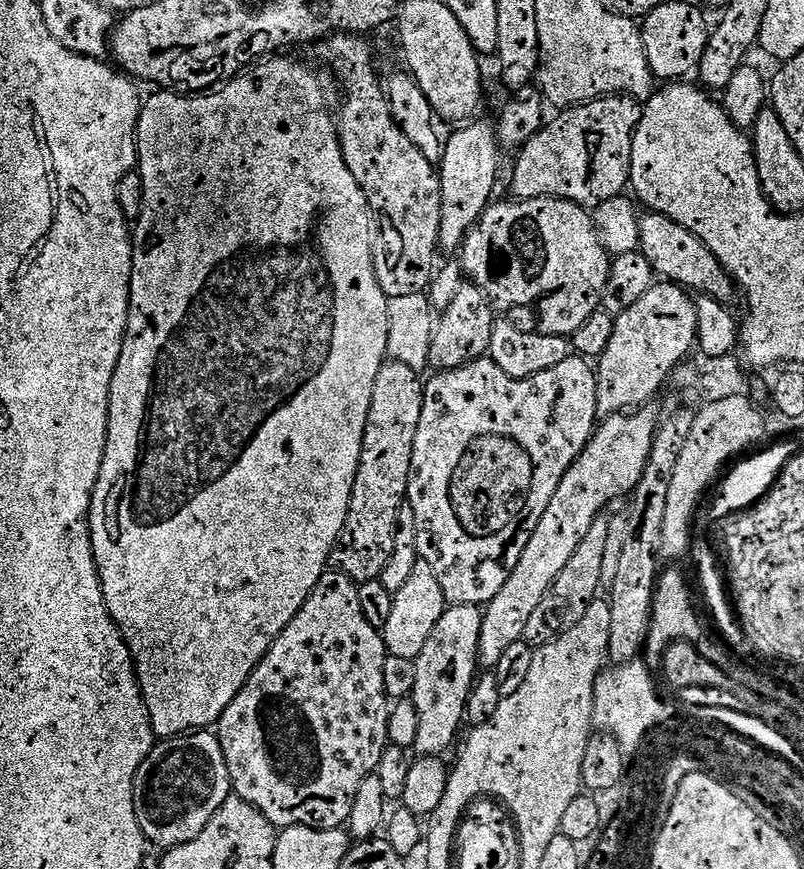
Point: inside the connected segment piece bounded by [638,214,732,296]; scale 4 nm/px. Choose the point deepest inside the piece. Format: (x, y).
(685, 258)

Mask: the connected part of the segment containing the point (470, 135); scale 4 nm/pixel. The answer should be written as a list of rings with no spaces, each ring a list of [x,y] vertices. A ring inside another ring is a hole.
[[[473,121],[453,134],[445,145],[440,164],[441,184],[443,186],[442,222],[439,234],[445,249],[459,249],[469,231],[479,221],[490,206],[500,180],[500,150],[502,143],[497,127],[492,123]]]

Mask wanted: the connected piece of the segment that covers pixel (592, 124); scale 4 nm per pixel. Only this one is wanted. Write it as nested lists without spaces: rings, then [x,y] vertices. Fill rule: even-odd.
[[[617,94],[575,105],[565,116],[554,122],[549,121],[517,155],[512,196],[521,201],[554,196],[587,208],[598,208],[611,201],[608,196],[588,196],[588,182],[590,186],[596,186],[598,176],[598,180],[602,180],[606,186],[627,187],[622,182],[625,180],[626,160],[616,154],[620,148],[614,148],[614,144],[610,148],[610,116],[616,118],[612,122],[622,122],[622,118],[628,118],[628,114],[622,112],[628,112],[628,102],[624,102],[624,94]],[[590,132],[594,132],[594,136],[588,136]]]

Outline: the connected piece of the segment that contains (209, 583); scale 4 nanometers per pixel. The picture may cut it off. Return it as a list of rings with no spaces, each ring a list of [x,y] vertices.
[[[265,59],[265,60],[264,60],[264,61],[263,61],[263,62],[260,62],[260,63],[264,63],[264,62],[265,62],[265,64],[260,64],[260,63],[257,63],[257,64],[256,64],[256,65],[255,65],[255,67],[256,67],[256,66],[257,66],[257,68],[256,68],[256,69],[254,69],[254,70],[253,70],[253,72],[248,72],[248,71],[245,71],[245,72],[244,72],[244,73],[243,73],[243,74],[240,74],[240,75],[237,75],[237,77],[236,77],[236,79],[234,79],[234,80],[230,80],[230,81],[227,81],[227,83],[225,83],[225,84],[224,84],[224,85],[223,85],[223,87],[221,87],[221,88],[220,88],[220,89],[219,89],[219,90],[212,90],[212,91],[209,91],[209,92],[208,92],[208,93],[207,93],[207,94],[177,94],[177,93],[176,93],[176,92],[175,92],[175,91],[172,91],[172,90],[160,90],[160,91],[157,91],[157,93],[158,93],[158,94],[157,94],[157,96],[152,96],[152,97],[150,97],[150,98],[149,98],[149,100],[148,100],[148,97],[147,97],[147,99],[145,99],[145,100],[144,100],[144,101],[143,101],[143,104],[142,104],[142,107],[141,107],[141,109],[140,109],[140,121],[139,121],[139,122],[138,122],[138,126],[137,126],[137,127],[136,127],[136,151],[137,151],[137,153],[138,153],[138,173],[139,173],[139,172],[140,172],[140,180],[141,180],[141,182],[142,182],[142,183],[144,183],[144,209],[142,209],[142,210],[141,210],[141,212],[140,212],[140,221],[138,221],[138,222],[137,222],[137,224],[134,224],[134,247],[133,247],[133,250],[132,250],[132,285],[131,285],[131,286],[130,286],[130,308],[129,308],[129,310],[128,310],[128,329],[127,329],[127,330],[126,330],[126,334],[125,334],[125,335],[124,335],[124,345],[123,345],[123,346],[122,346],[122,354],[121,354],[121,355],[120,355],[120,357],[119,357],[119,358],[118,358],[118,366],[117,366],[117,367],[116,367],[116,369],[115,369],[115,370],[114,370],[114,378],[113,378],[113,379],[112,379],[112,385],[111,385],[111,386],[110,386],[110,410],[109,410],[109,411],[108,411],[108,441],[107,441],[107,442],[106,442],[106,450],[105,450],[105,451],[104,451],[104,461],[103,461],[103,462],[102,462],[102,470],[101,470],[101,471],[100,471],[100,477],[99,477],[99,478],[98,478],[98,482],[97,482],[97,483],[96,483],[96,489],[95,489],[95,490],[94,490],[94,494],[93,494],[93,495],[92,495],[92,513],[91,513],[91,514],[90,514],[90,518],[89,518],[89,519],[88,519],[88,521],[89,521],[89,522],[90,522],[90,526],[91,526],[91,527],[92,527],[92,549],[93,549],[93,550],[94,550],[94,554],[95,554],[95,555],[96,555],[96,568],[97,568],[97,569],[98,569],[98,570],[99,570],[99,571],[100,571],[100,585],[101,585],[101,586],[102,586],[102,590],[103,590],[103,591],[104,591],[104,601],[105,601],[105,602],[106,602],[106,606],[107,606],[107,607],[108,607],[108,613],[110,613],[110,615],[112,615],[112,618],[113,618],[113,620],[115,620],[115,622],[116,622],[116,625],[118,625],[118,627],[119,627],[119,628],[120,628],[120,632],[121,632],[121,634],[123,634],[123,636],[124,636],[124,641],[126,641],[126,642],[127,642],[127,643],[128,643],[128,649],[129,649],[129,650],[131,650],[131,652],[132,652],[132,659],[133,659],[133,661],[134,661],[134,663],[135,663],[135,665],[136,665],[136,675],[137,675],[137,676],[139,676],[139,678],[140,678],[140,688],[141,688],[141,689],[142,689],[142,690],[143,690],[143,691],[144,691],[144,701],[145,701],[145,702],[146,702],[146,706],[147,706],[147,707],[148,707],[148,713],[149,713],[149,714],[150,714],[150,718],[151,718],[151,719],[152,719],[152,730],[153,730],[153,732],[155,732],[155,733],[156,733],[156,735],[157,735],[157,737],[160,737],[160,738],[180,738],[180,737],[183,737],[183,736],[184,736],[184,735],[185,735],[185,734],[192,734],[192,733],[195,733],[195,732],[196,732],[196,731],[197,731],[197,730],[208,730],[208,727],[210,727],[210,726],[211,726],[211,724],[212,724],[212,727],[213,727],[213,725],[215,725],[215,724],[216,724],[216,723],[217,723],[217,720],[218,720],[218,718],[219,718],[219,717],[220,717],[220,716],[221,716],[221,715],[222,715],[222,714],[223,714],[223,712],[224,712],[224,708],[226,708],[226,707],[228,707],[228,706],[230,706],[230,704],[231,704],[231,703],[232,703],[232,702],[234,702],[234,698],[235,698],[235,696],[236,696],[236,695],[238,695],[238,693],[240,693],[240,691],[241,691],[241,690],[243,690],[243,689],[244,689],[244,686],[245,686],[245,684],[247,684],[247,683],[248,683],[248,679],[249,679],[249,678],[250,678],[250,677],[252,677],[252,673],[253,673],[253,672],[255,672],[255,671],[256,671],[256,668],[257,668],[257,666],[259,666],[259,665],[260,665],[260,661],[261,661],[261,660],[263,660],[263,659],[264,659],[264,657],[265,657],[265,656],[267,656],[267,655],[268,655],[268,651],[269,651],[269,650],[270,650],[270,649],[271,649],[271,648],[272,648],[272,644],[273,644],[273,643],[274,643],[274,642],[275,642],[275,641],[276,641],[276,639],[277,639],[277,638],[278,638],[278,637],[280,637],[280,635],[281,635],[281,634],[282,634],[282,633],[283,633],[283,632],[284,632],[284,631],[285,631],[285,630],[286,630],[286,626],[287,626],[287,625],[288,625],[288,623],[289,623],[289,622],[290,622],[290,621],[292,621],[292,620],[293,620],[293,618],[294,618],[294,617],[296,617],[296,615],[298,615],[298,614],[299,614],[299,613],[300,613],[300,612],[301,612],[301,610],[303,610],[303,608],[304,608],[304,603],[305,603],[305,602],[307,602],[307,600],[308,600],[308,598],[309,598],[309,596],[311,596],[311,595],[312,595],[312,592],[313,592],[313,590],[314,590],[314,589],[316,589],[316,587],[317,587],[317,586],[318,586],[318,585],[320,585],[320,582],[321,582],[321,580],[323,580],[323,579],[325,579],[325,576],[326,576],[326,573],[327,573],[327,572],[324,572],[324,571],[326,571],[326,570],[327,570],[327,568],[328,568],[328,566],[329,566],[329,568],[330,568],[330,561],[331,561],[331,560],[332,560],[332,559],[333,559],[333,556],[334,556],[334,553],[335,553],[335,552],[336,552],[336,550],[337,550],[337,548],[338,548],[338,545],[339,545],[339,544],[340,544],[340,543],[341,543],[341,540],[340,540],[340,535],[342,535],[342,534],[343,534],[343,536],[344,536],[344,535],[345,535],[345,532],[346,532],[346,529],[347,529],[347,528],[348,528],[348,527],[349,527],[349,524],[350,524],[350,513],[351,513],[351,512],[352,512],[352,511],[353,511],[353,508],[354,508],[354,507],[353,507],[353,492],[354,492],[354,490],[355,490],[355,488],[356,488],[356,486],[357,486],[357,477],[358,477],[358,476],[359,476],[359,475],[360,475],[360,463],[361,463],[361,456],[362,456],[362,455],[363,455],[363,453],[364,453],[364,434],[365,434],[365,432],[367,432],[367,431],[368,431],[368,416],[369,416],[369,415],[370,415],[370,413],[371,413],[371,408],[372,408],[372,399],[374,399],[374,397],[375,397],[375,396],[376,396],[376,379],[377,379],[377,378],[378,378],[378,374],[379,374],[379,373],[380,373],[380,371],[381,371],[381,370],[382,370],[382,366],[383,366],[383,365],[384,365],[384,363],[386,363],[386,357],[387,357],[387,356],[388,356],[388,355],[389,355],[389,351],[388,351],[388,331],[389,331],[389,330],[390,330],[390,318],[389,318],[389,317],[388,317],[388,306],[389,306],[389,303],[390,303],[390,297],[388,297],[388,296],[387,296],[387,294],[386,294],[386,293],[385,293],[385,292],[384,292],[384,287],[383,287],[383,286],[381,286],[381,284],[380,284],[380,277],[379,277],[379,275],[378,275],[378,240],[377,240],[377,244],[376,244],[376,232],[377,232],[377,236],[378,236],[378,216],[377,216],[377,213],[376,213],[376,212],[375,212],[375,211],[374,211],[374,204],[373,204],[373,201],[372,201],[372,200],[371,200],[371,199],[370,199],[370,197],[369,197],[369,195],[368,195],[368,193],[367,193],[367,192],[365,192],[365,191],[364,191],[364,185],[363,185],[363,184],[361,184],[361,183],[360,183],[360,181],[359,181],[359,180],[357,180],[357,179],[356,179],[356,175],[354,175],[354,173],[353,173],[353,172],[352,172],[352,171],[351,171],[351,170],[350,170],[350,166],[349,166],[349,165],[348,165],[348,162],[347,162],[347,160],[346,160],[346,158],[345,158],[345,157],[344,157],[344,146],[343,146],[343,143],[342,143],[342,132],[341,132],[341,129],[340,129],[340,128],[339,128],[339,127],[338,127],[338,120],[337,120],[337,124],[336,124],[336,120],[335,120],[335,118],[334,118],[334,117],[332,117],[332,107],[334,107],[334,106],[335,106],[335,104],[336,104],[336,103],[338,103],[338,102],[339,102],[339,100],[340,100],[340,96],[339,96],[339,94],[338,94],[338,93],[336,93],[336,88],[337,88],[337,89],[338,89],[338,80],[337,80],[337,77],[336,77],[336,76],[335,76],[335,75],[333,75],[333,73],[332,73],[332,72],[331,72],[331,71],[328,71],[328,70],[325,70],[325,69],[324,69],[324,68],[323,68],[323,67],[321,67],[321,68],[322,68],[322,69],[320,69],[320,68],[311,68],[311,66],[310,66],[310,65],[308,65],[308,64],[303,64],[303,62],[302,62],[302,61],[300,61],[300,60],[268,60],[268,61],[267,61],[267,60],[268,60],[268,59]]]

